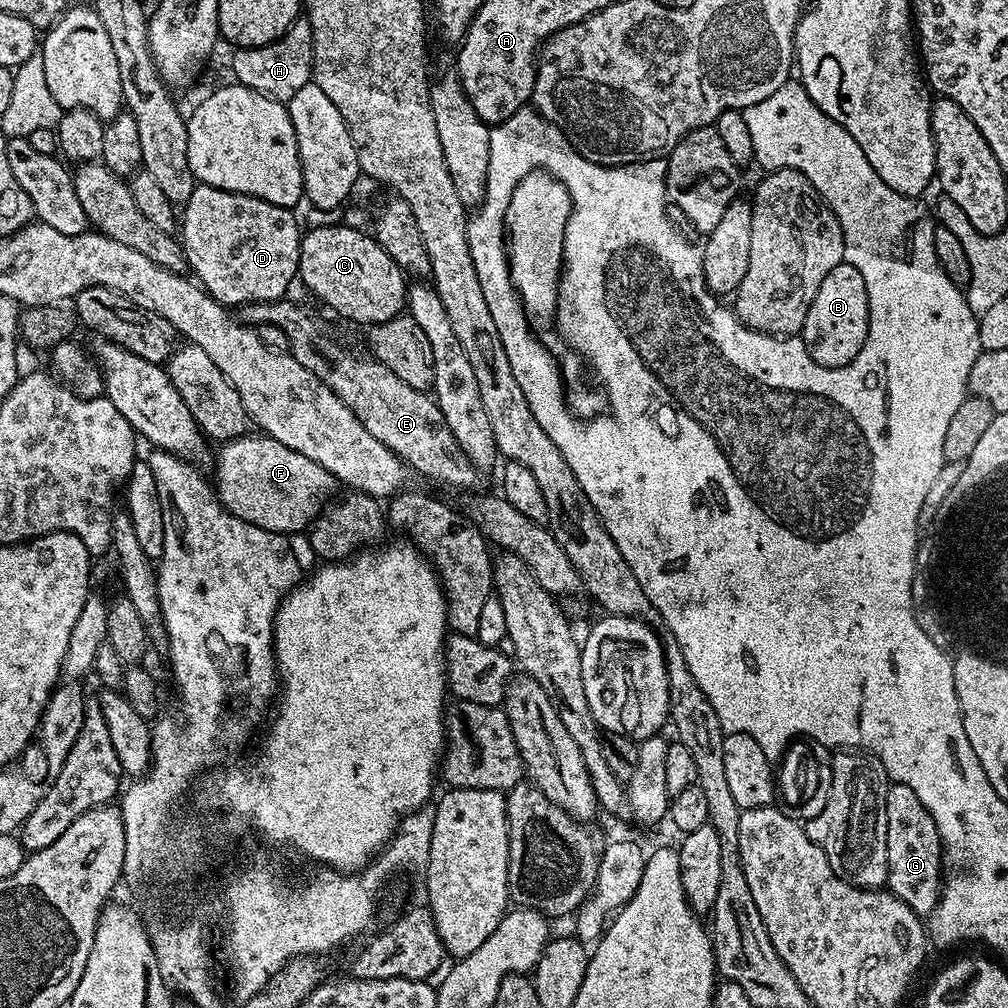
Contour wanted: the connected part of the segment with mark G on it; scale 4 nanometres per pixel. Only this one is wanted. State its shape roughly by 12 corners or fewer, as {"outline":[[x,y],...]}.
{"outline":[[905,784],[885,798],[887,891],[927,918],[944,846]]}

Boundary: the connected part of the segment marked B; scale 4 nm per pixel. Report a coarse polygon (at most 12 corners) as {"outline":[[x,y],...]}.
{"outline":[[841,263],[822,278],[802,339],[823,368],[862,350],[868,295]]}

